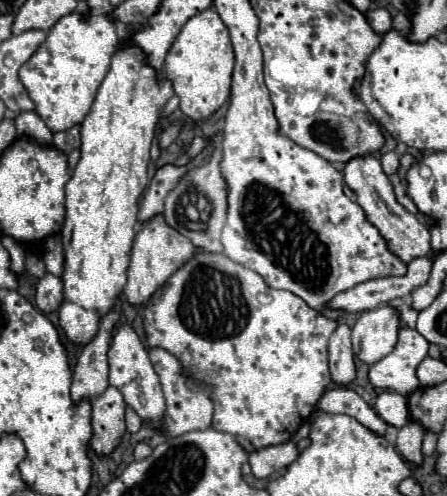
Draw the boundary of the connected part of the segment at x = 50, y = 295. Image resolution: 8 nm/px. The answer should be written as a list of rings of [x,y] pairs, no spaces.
[[[47,273],[39,283],[37,283],[37,295],[35,303],[43,313],[57,311],[59,305],[63,303],[63,281],[61,277],[55,277]]]

